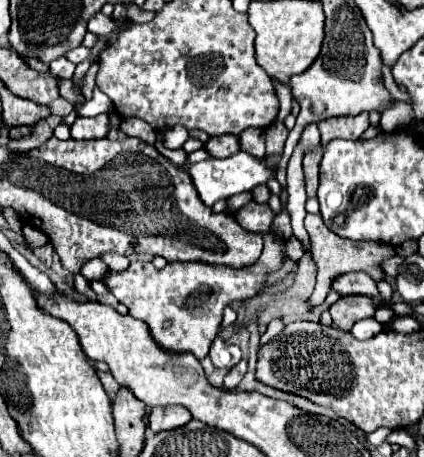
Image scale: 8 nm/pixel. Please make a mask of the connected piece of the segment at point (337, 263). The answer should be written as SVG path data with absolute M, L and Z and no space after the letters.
M307 214L305 216L305 228L307 228L309 238L311 238L311 258L317 264L317 286L315 286L315 292L311 296L311 304L313 306L323 304L325 296L331 290L331 282L341 274L363 270L375 282L381 280L383 278L383 274L379 270L381 260L395 254L395 248L391 248L387 244L377 244L377 242L361 242L361 244L357 244L353 240L345 240L345 238L333 234L333 232L329 232L329 228L325 228L325 222L321 220L321 214Z

